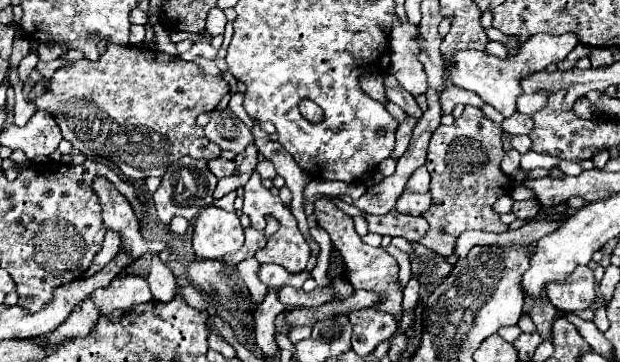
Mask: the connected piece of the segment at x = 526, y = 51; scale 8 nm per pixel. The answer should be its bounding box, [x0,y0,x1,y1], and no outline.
[445,33,578,117]

